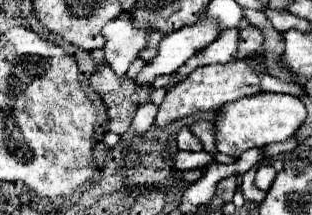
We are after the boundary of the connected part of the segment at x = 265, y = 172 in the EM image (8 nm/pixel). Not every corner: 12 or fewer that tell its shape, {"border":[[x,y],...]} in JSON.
{"border":[[272,165],[256,171],[256,185],[260,191],[272,187],[276,179]]}

